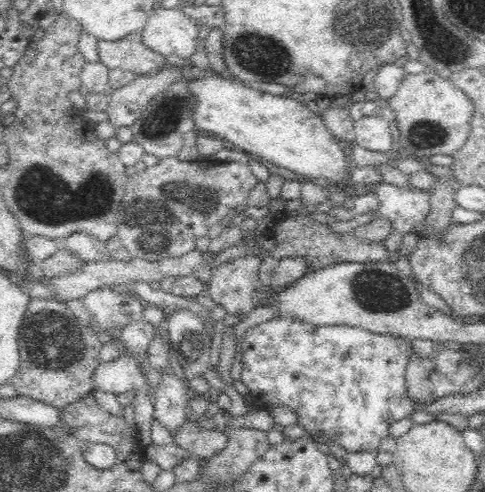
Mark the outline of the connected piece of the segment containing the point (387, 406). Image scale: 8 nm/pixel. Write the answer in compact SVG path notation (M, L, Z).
M274 317L263 323L249 328L245 332L244 339L237 346L239 359L242 361L241 380L246 384L248 390L247 400L253 408L268 409L272 406L285 406L291 408L297 416L297 425L311 434L317 440L328 443L340 444L347 452L368 452L378 451L380 442L388 436L390 424L396 420L410 417L414 408L417 406L409 396L406 386L405 370L413 354L413 348L409 346L404 338L395 338L394 336L384 336L381 334L372 334L360 327L348 326L314 326L307 322L298 321L290 317Z

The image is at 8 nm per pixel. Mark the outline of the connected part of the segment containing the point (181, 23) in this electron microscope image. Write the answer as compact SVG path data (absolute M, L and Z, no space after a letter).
M155 7L140 33L150 50L172 62L189 62L195 56L198 24L179 9Z

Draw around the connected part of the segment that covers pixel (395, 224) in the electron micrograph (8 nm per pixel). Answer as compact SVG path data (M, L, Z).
M385 182L378 184L378 186L373 189L373 191L374 191L374 193L377 196L378 201L379 201L379 208L377 209L378 210L378 218L376 218L375 220L388 220L392 226L392 231L396 231L396 233L401 235L402 238L404 237L404 235L410 234L410 233L414 233L414 234L418 235L418 233L414 231L416 225L418 225L420 222L425 220L426 216L429 214L429 192L428 191L424 191L422 189L414 189L412 187L399 187L399 186L394 185L394 184L385 183Z

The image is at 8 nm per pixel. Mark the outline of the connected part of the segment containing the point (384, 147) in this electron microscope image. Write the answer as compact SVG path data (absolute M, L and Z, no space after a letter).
M360 116L353 122L355 141L358 147L372 152L386 152L394 146L388 121L379 116Z

